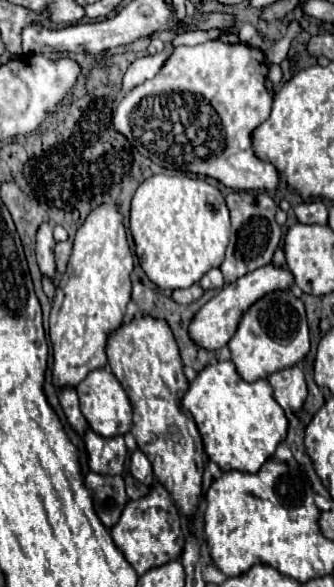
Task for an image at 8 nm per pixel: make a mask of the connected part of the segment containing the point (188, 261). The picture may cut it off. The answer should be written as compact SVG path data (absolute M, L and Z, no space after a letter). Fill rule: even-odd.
M153 175L139 189L131 201L129 231L135 243L135 255L145 275L161 289L183 289L199 283L199 279L213 267L223 263L223 255L229 241L229 209L225 197L213 185L189 175Z

